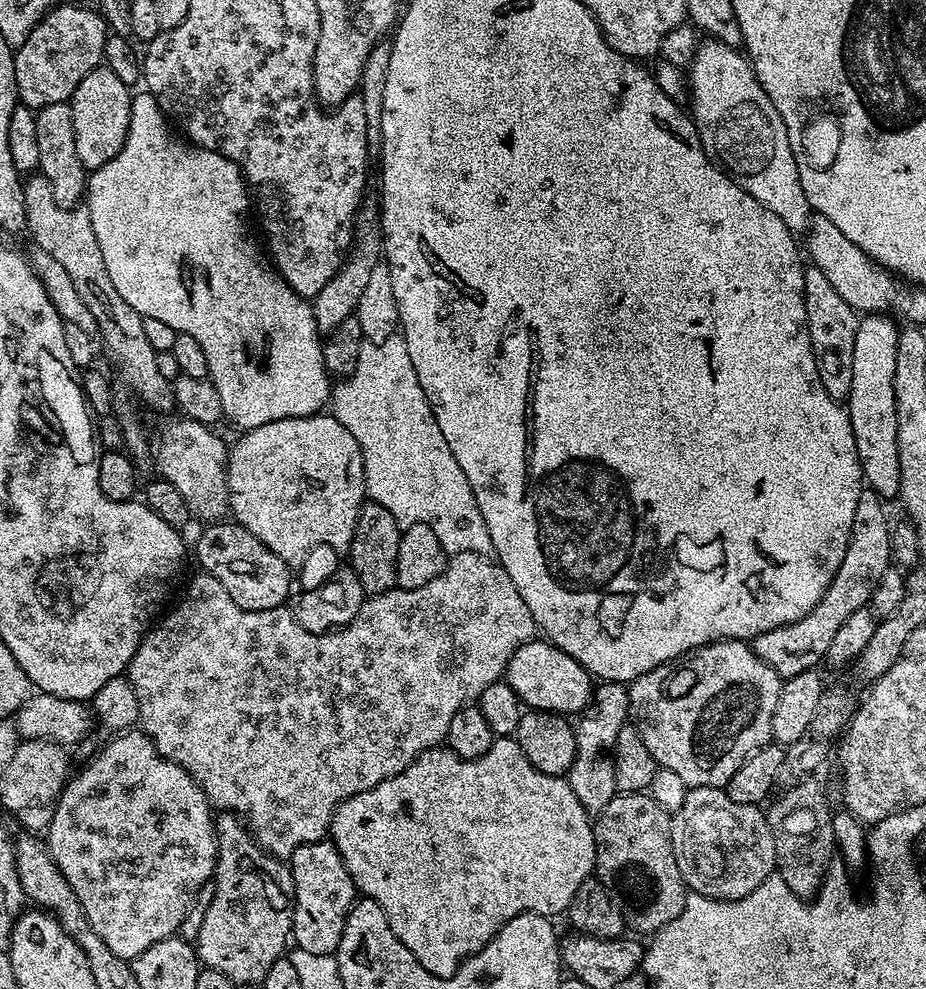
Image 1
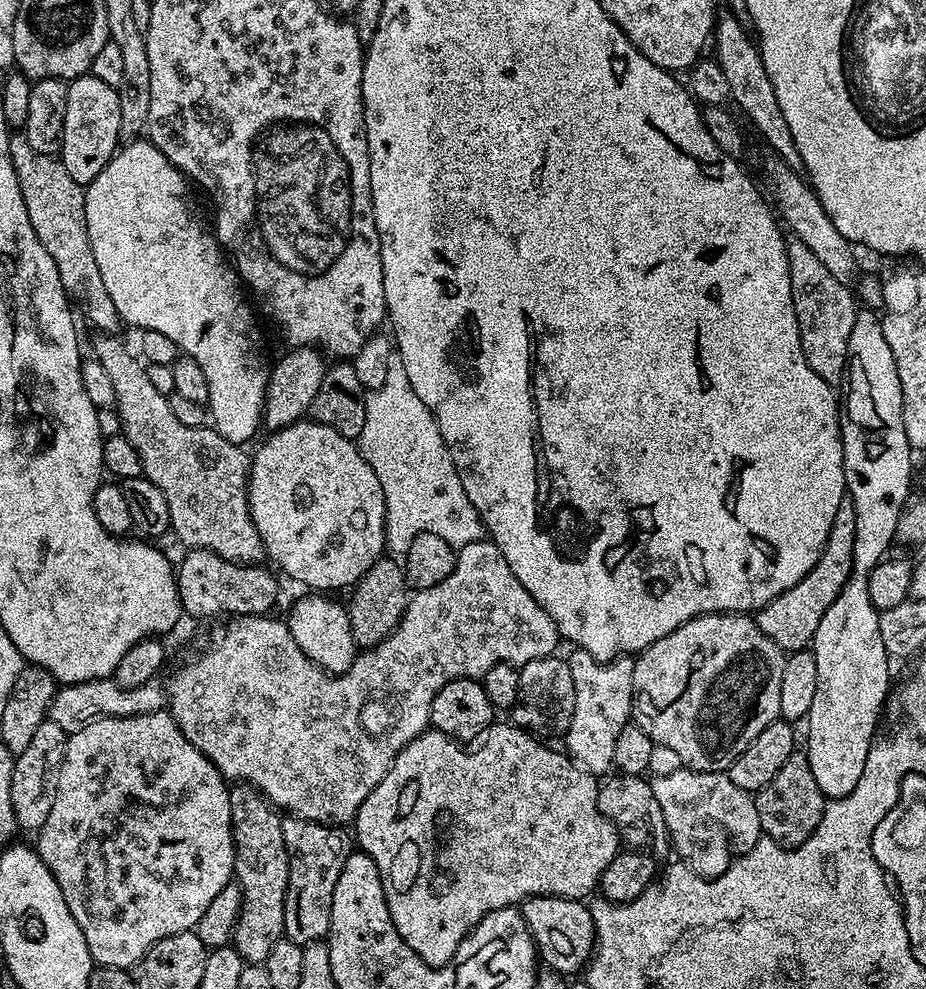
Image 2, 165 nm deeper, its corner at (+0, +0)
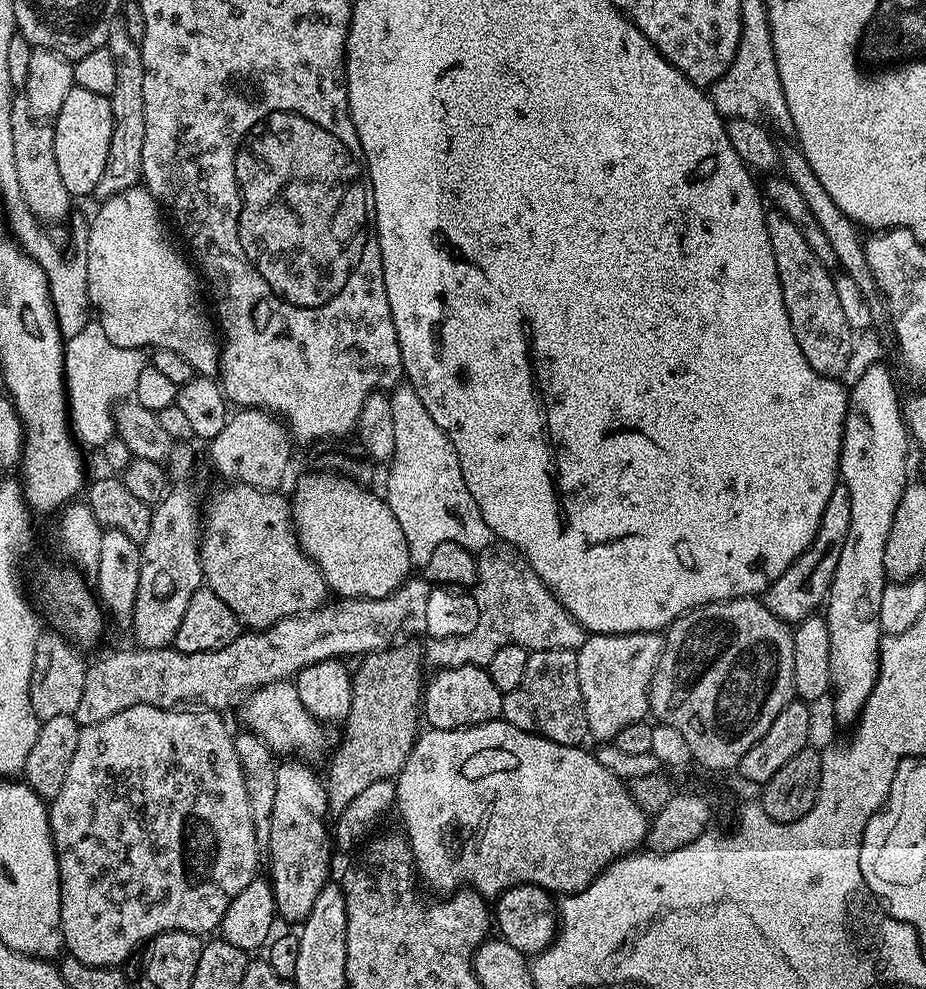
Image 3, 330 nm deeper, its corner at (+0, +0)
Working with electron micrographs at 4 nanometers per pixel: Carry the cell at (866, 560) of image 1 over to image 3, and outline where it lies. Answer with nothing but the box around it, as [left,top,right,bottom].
[762,483,850,626]

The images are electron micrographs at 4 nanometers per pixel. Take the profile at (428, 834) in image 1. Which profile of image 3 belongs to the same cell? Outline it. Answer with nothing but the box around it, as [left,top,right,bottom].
[394,718,650,898]

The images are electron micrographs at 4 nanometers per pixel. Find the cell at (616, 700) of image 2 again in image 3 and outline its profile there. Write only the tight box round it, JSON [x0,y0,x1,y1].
[576,632,664,742]

